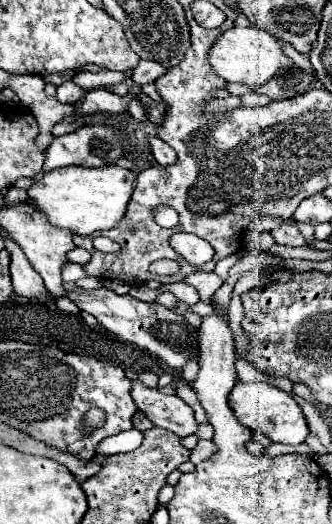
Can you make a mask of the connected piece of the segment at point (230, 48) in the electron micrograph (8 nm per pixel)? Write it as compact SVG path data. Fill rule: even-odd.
M231 27L219 35L219 39L213 43L207 61L211 63L211 69L225 79L227 83L243 83L249 87L257 87L273 77L277 77L283 69L291 67L293 61L281 51L281 45L277 39L273 39L267 31L257 27Z

